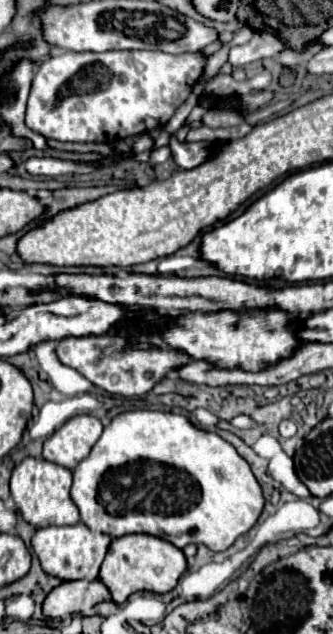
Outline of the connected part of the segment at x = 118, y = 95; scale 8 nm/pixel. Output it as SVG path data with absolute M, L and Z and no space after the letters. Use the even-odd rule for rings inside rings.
M104 51L52 55L44 59L38 71L34 73L26 109L26 125L48 139L76 143L112 143L164 127L174 115L174 111L192 93L194 85L202 77L206 61L208 55L204 55L202 51L180 55L168 55L162 51Z

